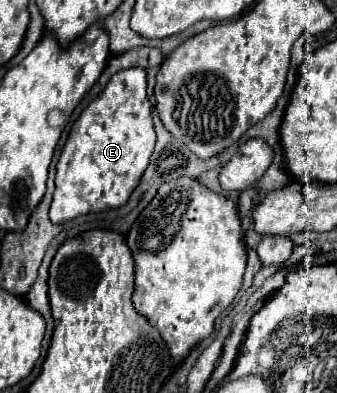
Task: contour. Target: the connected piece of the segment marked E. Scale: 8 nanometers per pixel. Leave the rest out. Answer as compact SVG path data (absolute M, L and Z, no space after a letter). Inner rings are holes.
M126 69L116 73L70 129L56 167L56 191L50 207L52 221L64 223L92 211L122 207L128 201L146 171L154 149L156 133L150 113L152 105L146 97L146 71ZM120 121L122 127L118 127ZM104 123L110 125L110 129L88 129Z

